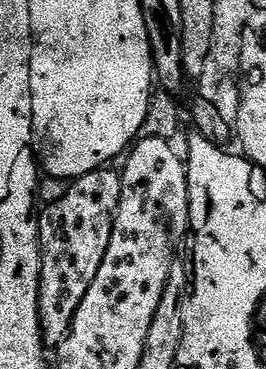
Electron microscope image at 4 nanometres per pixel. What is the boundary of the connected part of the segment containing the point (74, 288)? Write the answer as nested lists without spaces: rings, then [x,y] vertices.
[[[104,167],[84,174],[67,187],[60,202],[45,205],[37,217],[38,244],[42,248],[38,321],[47,345],[57,346],[64,342],[76,310],[80,310],[80,302],[84,294],[88,294],[88,286],[92,286],[100,262],[104,262],[122,193],[121,175],[110,171],[109,167]]]

